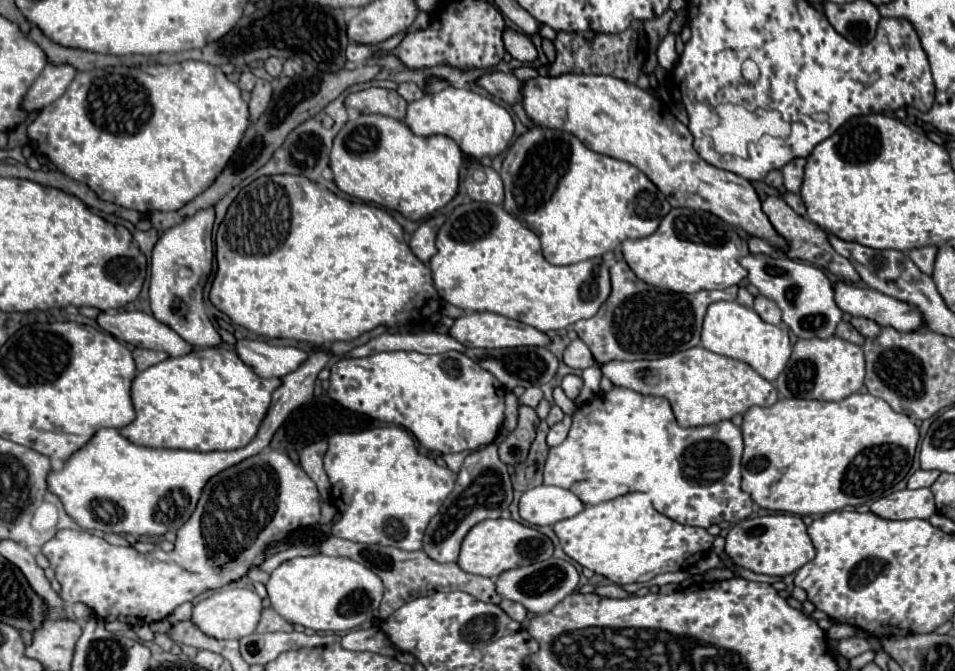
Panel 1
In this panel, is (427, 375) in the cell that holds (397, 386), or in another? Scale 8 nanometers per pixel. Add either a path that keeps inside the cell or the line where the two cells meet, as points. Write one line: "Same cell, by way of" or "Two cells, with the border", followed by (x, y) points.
Same cell, by way of (396, 385)

